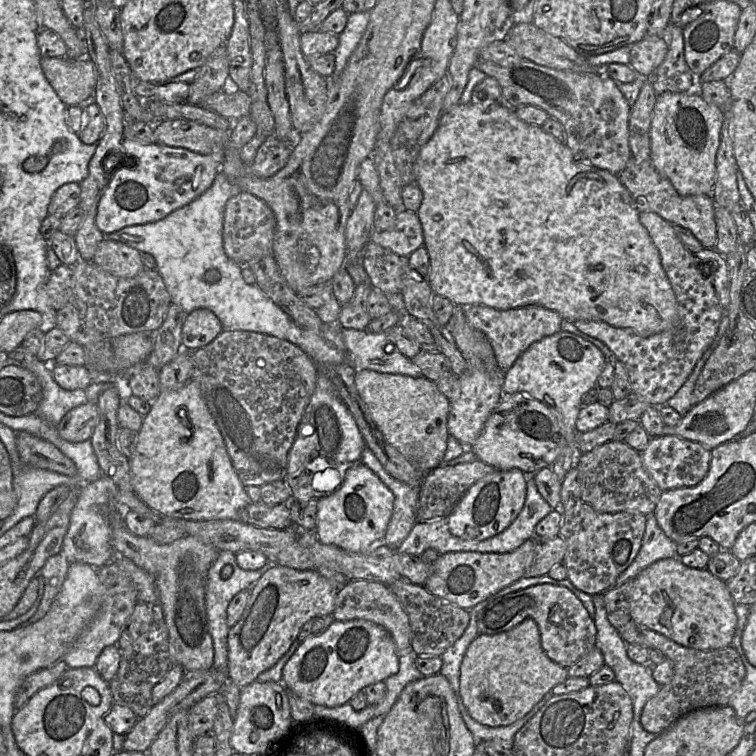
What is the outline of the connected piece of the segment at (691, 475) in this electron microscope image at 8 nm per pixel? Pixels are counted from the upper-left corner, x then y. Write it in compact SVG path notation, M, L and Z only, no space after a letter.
M676 435L651 438L641 456L646 471L662 491L696 486L707 475L711 462L711 451L697 442Z

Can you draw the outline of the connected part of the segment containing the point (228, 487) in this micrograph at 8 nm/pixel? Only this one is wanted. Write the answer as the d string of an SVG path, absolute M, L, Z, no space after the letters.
M190 380L185 384L185 386L178 390L159 392L157 397L152 401L150 412L144 416L143 423L139 431L136 450L134 455L129 459L129 463L131 469L131 483L134 493L162 517L173 517L194 521L217 519L238 520L241 511L249 503L251 503L245 486L241 482L236 470L233 467L223 436L202 397L199 384L194 380Z

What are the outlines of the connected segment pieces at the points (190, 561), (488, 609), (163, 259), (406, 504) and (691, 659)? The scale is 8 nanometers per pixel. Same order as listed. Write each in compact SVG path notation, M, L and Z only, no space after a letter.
M119 518L113 523L111 542L115 553L129 558L154 578L169 633L169 653L173 662L181 665L186 673L212 668L214 647L208 628L205 591L209 568L221 550L190 535L170 544L160 544L149 536L131 533L125 520Z
M538 584L491 601L477 616L479 634L500 634L525 619L536 621L542 648L554 662L569 668L596 647L597 628L594 619L575 594L566 587Z
M220 171L204 193L165 218L127 226L105 237L151 254L171 303L181 306L186 314L197 308L207 308L219 318L223 330L253 331L287 340L302 349L314 363L345 363L344 328L337 323L324 323L320 330L297 326L255 284L247 284L241 275L242 266L226 255L222 235L225 207L227 201L240 192Z
M366 445L362 451L361 461L381 479L395 497L393 512L385 534L385 546L398 551L417 523L418 496L421 488L412 488L392 477Z
M630 620L624 626L624 631L619 633L627 644L640 644L649 649L657 649L673 663L674 674L671 681L661 685L658 693L648 700L641 714L641 724L650 733L661 734L691 711L728 705L746 676L742 659L733 646L715 650L684 647L634 620Z

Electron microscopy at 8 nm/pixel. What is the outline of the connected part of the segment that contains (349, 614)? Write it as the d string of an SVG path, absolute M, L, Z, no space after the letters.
M367 580L349 581L339 590L336 596L332 616L337 621L362 619L380 625L392 636L399 657L412 651L411 627L408 615L389 587L380 582Z

